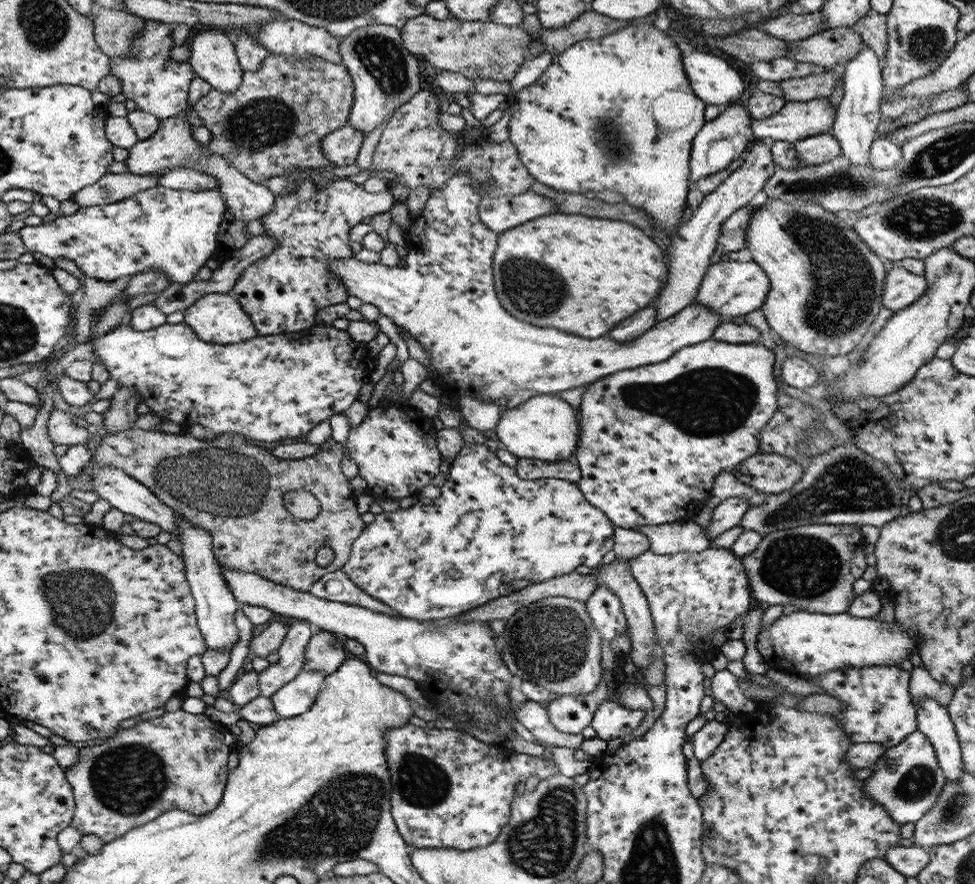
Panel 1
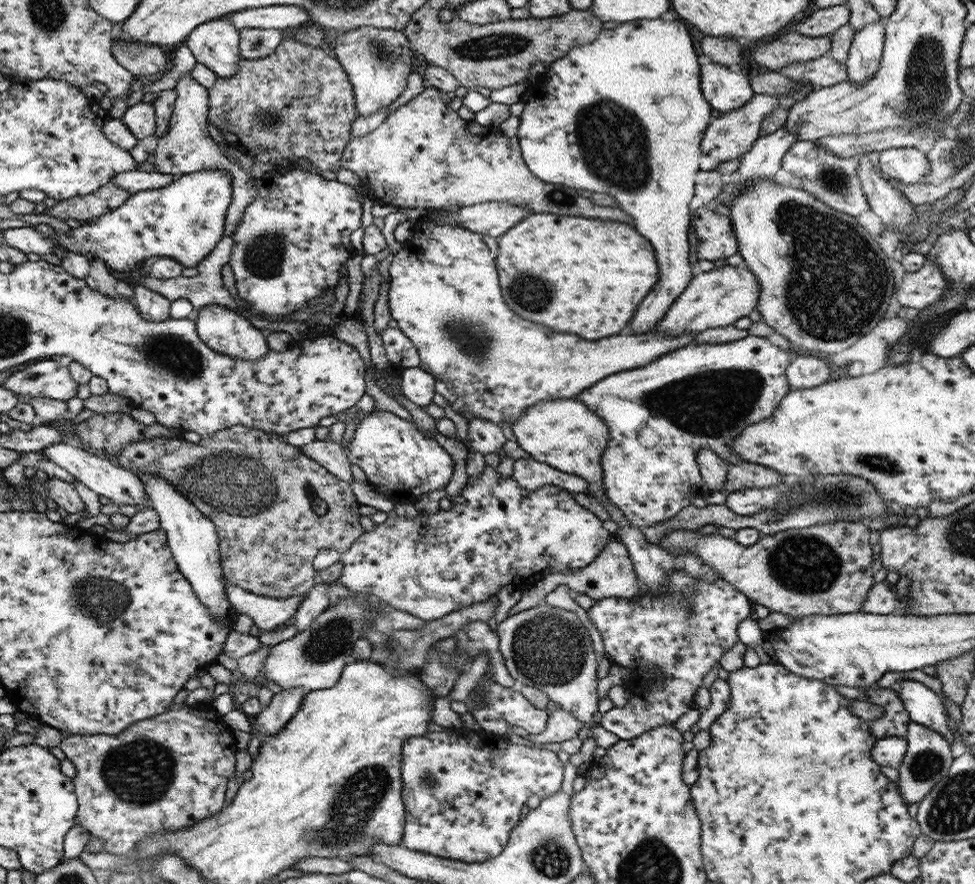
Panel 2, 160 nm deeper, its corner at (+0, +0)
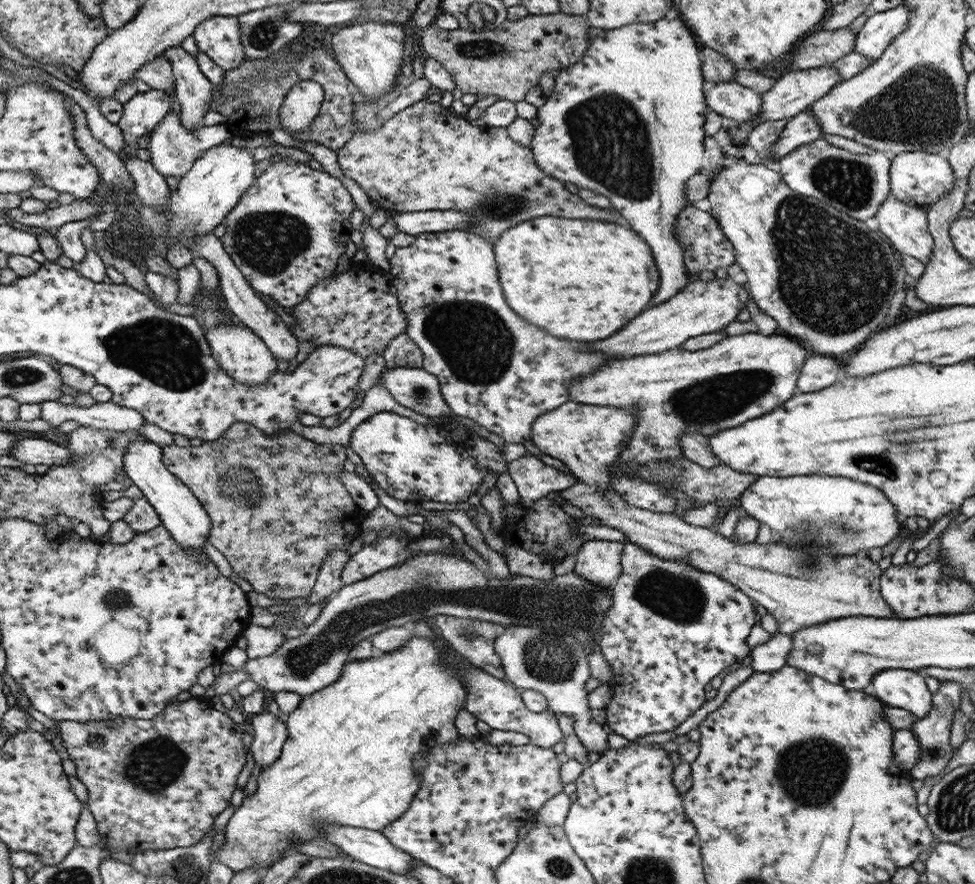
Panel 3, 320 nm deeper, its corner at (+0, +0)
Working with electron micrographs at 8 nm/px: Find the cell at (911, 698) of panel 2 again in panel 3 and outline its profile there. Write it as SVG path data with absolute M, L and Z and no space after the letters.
M888 669L872 678L869 691L886 706L908 710L918 719L932 710L933 694L917 671Z

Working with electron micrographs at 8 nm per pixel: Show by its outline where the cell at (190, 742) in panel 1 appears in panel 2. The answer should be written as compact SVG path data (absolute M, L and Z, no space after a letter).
M182 705L175 707L169 712L164 712L162 715L154 716L147 720L140 720L126 728L124 732L116 735L108 735L106 733L81 735L65 734L59 743L60 749L66 754L70 762L74 764L76 776L74 780L75 791L77 792L79 801L79 812L75 819L75 824L80 824L82 828L86 828L92 836L99 838L104 843L104 851L115 855L127 855L128 857L135 856L137 853L137 844L140 840L144 840L154 833L174 833L182 831L187 827L194 827L198 821L204 818L211 818L212 815L220 812L225 807L226 791L228 788L228 778L236 774L236 744L234 744L234 734L232 730L222 722L222 718L216 714L216 710L194 710L194 706Z

